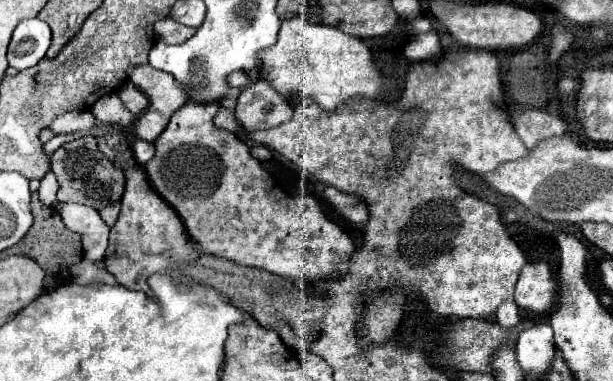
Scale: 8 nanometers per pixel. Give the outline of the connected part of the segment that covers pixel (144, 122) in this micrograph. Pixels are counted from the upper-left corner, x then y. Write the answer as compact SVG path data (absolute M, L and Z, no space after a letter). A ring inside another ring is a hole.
M144 64L144 66L136 66L132 70L128 70L130 74L130 82L142 92L146 94L148 98L148 108L142 112L142 116L136 120L134 124L134 134L142 140L148 140L148 142L154 142L162 130L168 126L172 114L182 108L186 102L188 102L188 94L184 90L184 86L180 82L176 82L176 78L172 78L168 72L160 72L156 68L152 68L150 64Z

